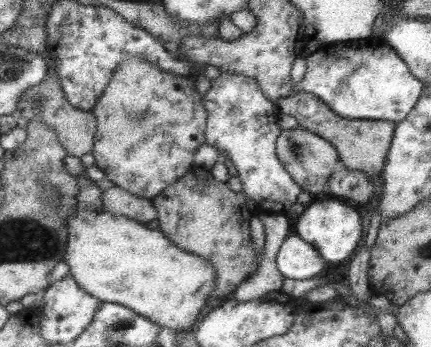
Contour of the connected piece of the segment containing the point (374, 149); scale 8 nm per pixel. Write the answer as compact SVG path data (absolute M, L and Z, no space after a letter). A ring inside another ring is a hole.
M293 91L292 94L275 101L281 113L294 116L298 126L327 139L336 149L343 168L362 171L367 177L380 174L396 128L394 121L363 121L342 118L329 109L314 94Z

